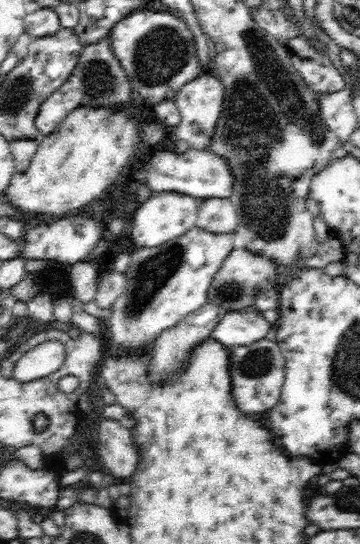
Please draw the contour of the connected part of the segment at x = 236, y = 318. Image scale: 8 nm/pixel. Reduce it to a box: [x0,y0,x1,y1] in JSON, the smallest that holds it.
[210,310,273,348]

